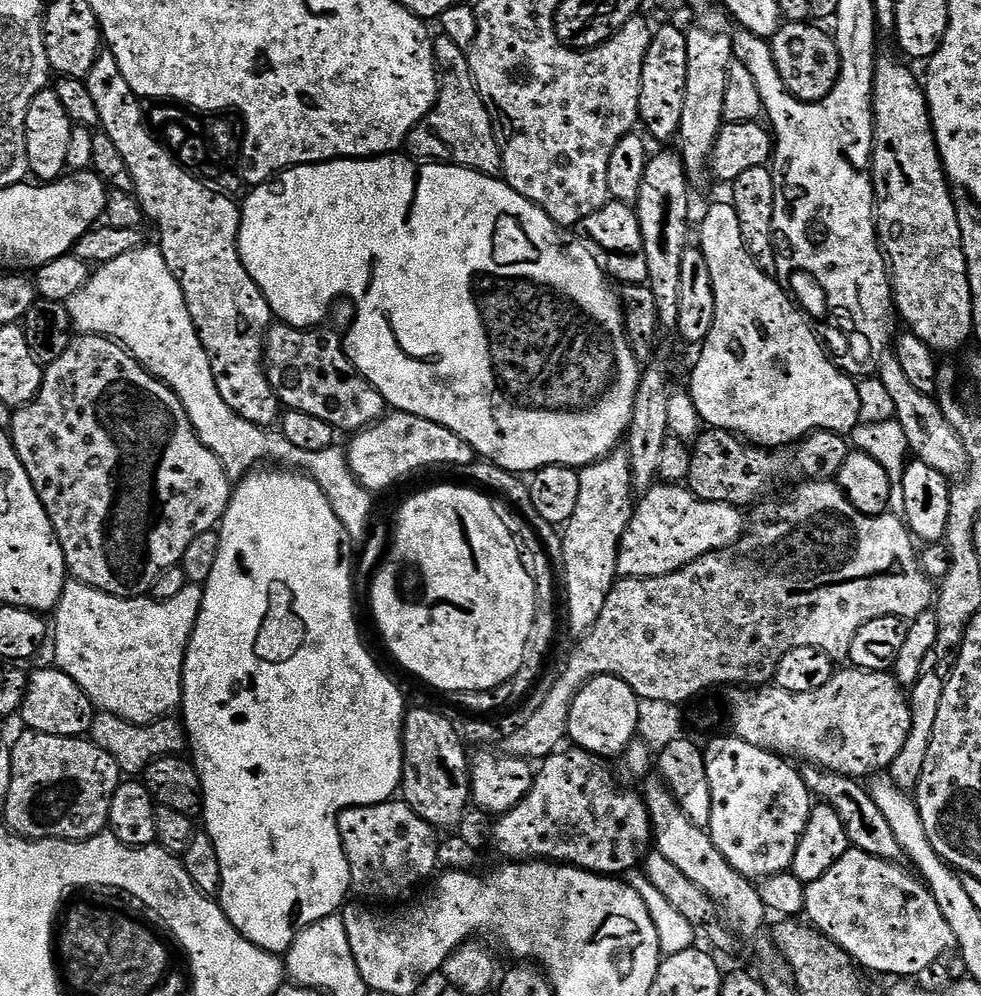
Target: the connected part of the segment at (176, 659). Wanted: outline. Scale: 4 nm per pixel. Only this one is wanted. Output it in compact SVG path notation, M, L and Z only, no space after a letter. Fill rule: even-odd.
M79 582L68 583L61 589L59 602L56 604L52 612L52 618L54 618L54 626L52 622L52 633L50 636L50 646L52 644L54 648L54 660L55 667L63 673L64 676L71 678L76 687L87 696L91 701L93 707L96 707L106 713L109 717L119 719L124 723L131 724L135 727L147 727L156 721L167 717L173 709L176 710L179 707L181 700L181 670L184 667L185 650L188 645L188 634L192 632L193 626L196 624L196 616L200 612L201 600L204 597L203 587L201 585L194 585L192 583L186 584L183 589L172 596L172 598L166 601L152 602L146 596L143 597L119 597L106 595L102 591L98 591L96 588L91 588L88 585L81 584Z

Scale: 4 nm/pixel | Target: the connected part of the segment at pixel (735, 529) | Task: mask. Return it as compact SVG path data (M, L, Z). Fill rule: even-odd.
M657 483L635 501L632 516L620 538L620 546L616 549L616 571L624 578L649 580L682 570L698 558L716 552L719 548L729 548L740 539L746 531L746 516L743 514L739 507L699 500L685 487Z

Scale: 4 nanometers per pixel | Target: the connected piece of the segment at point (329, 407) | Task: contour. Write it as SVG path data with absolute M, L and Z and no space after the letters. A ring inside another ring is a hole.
M282 323L267 329L262 361L267 387L271 395L276 395L285 404L285 409L313 416L337 433L358 433L385 415L384 399L353 368L341 345L327 344L318 333L289 328Z

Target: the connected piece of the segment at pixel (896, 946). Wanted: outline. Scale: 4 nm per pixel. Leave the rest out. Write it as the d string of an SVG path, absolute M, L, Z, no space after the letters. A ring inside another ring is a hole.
M849 850L845 856L838 858L838 862L834 862L834 866L830 866L830 870L826 870L826 874L822 874L822 878L818 878L813 884L807 885L804 889L804 911L803 915L808 916L807 923L811 925L816 932L831 940L833 944L838 945L848 957L850 957L861 969L864 968L868 972L881 972L884 976L896 976L892 978L916 978L919 972L924 972L927 968L932 968L940 960L940 955L948 948L948 943L953 943L954 937L950 926L944 921L944 916L940 912L940 907L934 902L931 892L919 879L907 876L900 868L895 868L894 865L888 864L887 859L870 856L867 852L859 850Z

